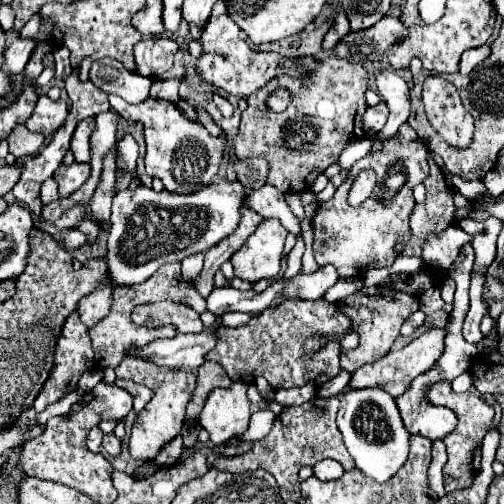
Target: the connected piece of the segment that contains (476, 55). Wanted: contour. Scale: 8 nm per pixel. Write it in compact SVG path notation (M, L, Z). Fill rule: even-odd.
M481 45L477 49L465 51L461 61L459 61L459 73L461 75L469 75L485 57L489 57L489 45Z

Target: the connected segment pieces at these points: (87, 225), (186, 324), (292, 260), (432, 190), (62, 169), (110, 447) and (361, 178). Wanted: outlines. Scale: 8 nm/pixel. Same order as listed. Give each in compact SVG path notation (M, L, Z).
M83 219L83 223L77 229L87 235L87 243L93 243L97 239L97 235L99 235L99 225L95 221L91 221L91 219Z
M173 301L137 305L131 313L131 319L133 323L145 325L145 327L161 327L169 323L177 327L177 333L199 333L203 329L203 323L197 311Z
M301 235L296 238L296 244L288 255L287 269L281 279L290 279L296 276L301 269L301 259L305 251L304 240Z
M429 153L429 167L431 167L431 173L429 177L425 179L425 189L427 189L427 195L425 195L425 203L417 203L413 207L413 213L409 217L409 227L411 227L411 237L409 241L405 243L401 255L407 255L407 257L421 257L421 245L427 237L429 231L435 231L435 233L441 233L445 231L449 225L455 223L455 205L453 205L453 197L457 193L457 189L453 187L451 183L451 175L447 173L443 161L439 155L435 153Z
M73 163L73 165L59 165L59 169L55 171L55 179L59 183L59 193L61 197L69 197L71 193L75 193L89 177L89 165L83 163Z
M111 433L111 435L105 435L101 445L103 445L103 449L105 449L109 455L119 455L119 453L121 453L121 439L117 439L113 433Z
M363 170L353 181L353 189L349 193L349 203L351 205L361 205L377 184L376 174L373 170Z

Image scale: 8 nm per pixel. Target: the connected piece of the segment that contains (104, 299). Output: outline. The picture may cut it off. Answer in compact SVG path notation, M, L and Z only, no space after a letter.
M99 285L93 293L85 295L77 305L77 313L87 327L97 325L105 317L105 313L109 313L109 309L111 309L111 289L107 285Z

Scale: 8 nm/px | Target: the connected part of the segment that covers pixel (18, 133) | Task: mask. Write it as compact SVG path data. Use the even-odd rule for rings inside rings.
M17 125L7 141L9 141L9 151L15 155L15 159L21 159L35 155L41 149L45 137L41 133L29 131L25 125Z

